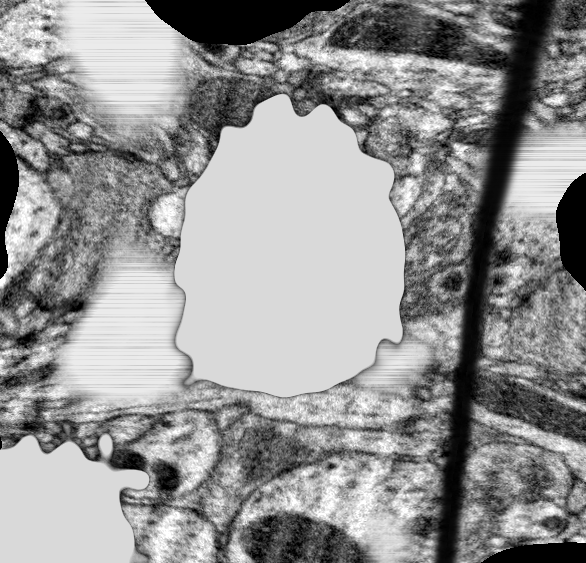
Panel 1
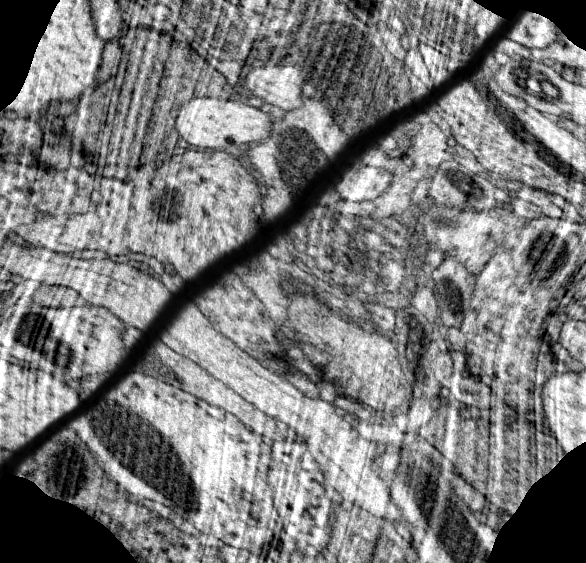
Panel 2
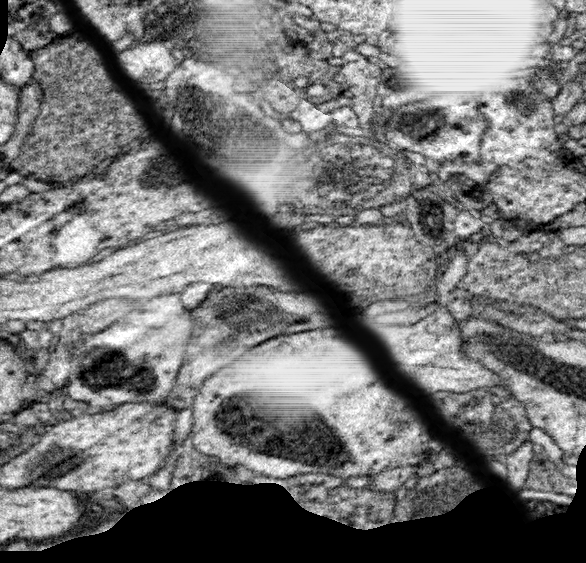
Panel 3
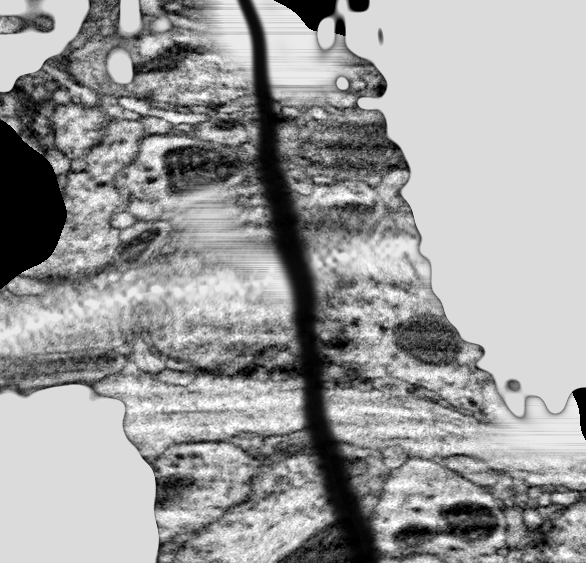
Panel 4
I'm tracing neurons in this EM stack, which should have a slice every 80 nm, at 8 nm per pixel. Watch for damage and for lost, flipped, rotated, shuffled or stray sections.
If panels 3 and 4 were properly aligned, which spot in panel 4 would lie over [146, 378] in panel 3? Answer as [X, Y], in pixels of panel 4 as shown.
[414, 524]

